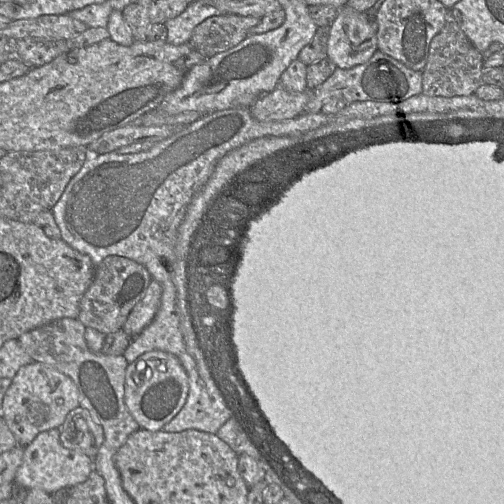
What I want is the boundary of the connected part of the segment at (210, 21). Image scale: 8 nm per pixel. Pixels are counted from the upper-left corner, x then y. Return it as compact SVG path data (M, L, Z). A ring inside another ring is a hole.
M232 14L212 16L194 28L188 43L205 58L209 58L238 45L260 20Z

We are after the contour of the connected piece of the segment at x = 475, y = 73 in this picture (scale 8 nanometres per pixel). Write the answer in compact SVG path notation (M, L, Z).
M448 9L443 28L430 42L428 59L422 71L423 95L465 96L474 94L482 83L483 54L475 48Z

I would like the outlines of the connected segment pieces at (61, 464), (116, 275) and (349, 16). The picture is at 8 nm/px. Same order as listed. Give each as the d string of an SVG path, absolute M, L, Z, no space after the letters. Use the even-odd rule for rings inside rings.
M53 428L39 433L24 447L22 463L14 481L26 489L39 488L49 494L61 489L72 488L84 482L93 470L93 459L76 450L65 448L60 441L60 429Z
M107 256L96 267L93 282L81 299L78 319L85 327L94 328L104 335L122 329L151 281L149 271L142 264L122 256Z
M348 5L338 9L327 45L327 57L338 68L345 69L367 62L378 50L377 37L366 13Z

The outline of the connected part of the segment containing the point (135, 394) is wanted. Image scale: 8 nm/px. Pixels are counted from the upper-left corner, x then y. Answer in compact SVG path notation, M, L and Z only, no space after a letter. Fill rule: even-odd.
M153 350L128 364L124 401L140 428L152 432L162 430L184 406L189 393L188 376L179 359L168 352Z

